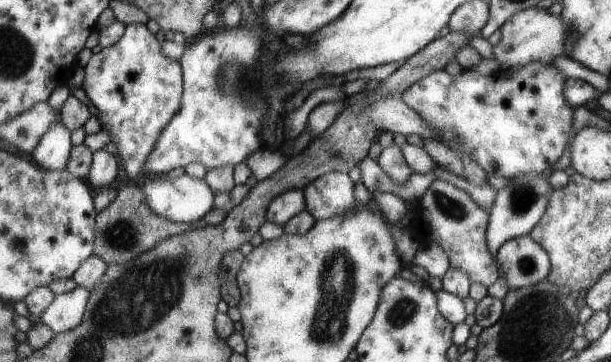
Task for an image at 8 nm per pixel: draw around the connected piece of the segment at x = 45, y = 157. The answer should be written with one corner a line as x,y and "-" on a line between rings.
59,121
53,122
39,138
29,157
44,170
63,170
72,148
69,142
70,131

